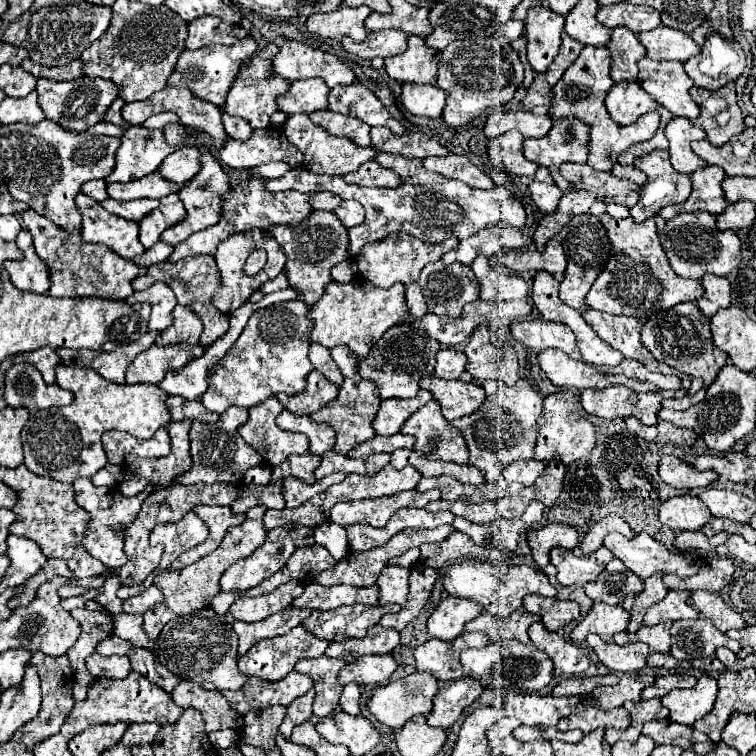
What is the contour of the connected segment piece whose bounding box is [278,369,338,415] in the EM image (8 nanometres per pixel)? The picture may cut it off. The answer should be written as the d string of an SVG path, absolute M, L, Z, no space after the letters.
M312 371L312 379L308 381L306 391L290 397L280 393L278 399L284 405L284 409L288 409L294 415L310 415L314 411L318 411L320 407L324 407L326 403L330 403L334 397L338 395L338 387L332 385L330 381L326 381L326 377L320 371Z

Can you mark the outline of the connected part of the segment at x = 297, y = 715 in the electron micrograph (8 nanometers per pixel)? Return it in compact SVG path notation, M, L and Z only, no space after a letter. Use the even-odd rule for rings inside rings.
M310 689L306 695L298 697L294 703L288 705L286 717L284 717L282 725L280 725L280 733L282 733L286 739L290 739L290 733L292 733L292 729L294 729L296 725L300 725L300 723L304 723L304 721L308 721L308 719L312 717L314 695L316 695L314 689Z

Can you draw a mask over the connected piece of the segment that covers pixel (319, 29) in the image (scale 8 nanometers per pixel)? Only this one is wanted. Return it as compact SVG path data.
M342 5L336 11L330 13L318 13L310 15L306 21L306 27L310 33L320 35L320 37L330 37L330 39L342 39L344 35L352 37L356 43L366 39L366 29L364 29L364 19L372 11L368 7L348 7Z

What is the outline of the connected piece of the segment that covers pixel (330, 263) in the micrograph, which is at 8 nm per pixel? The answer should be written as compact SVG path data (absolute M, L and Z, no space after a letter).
M314 211L302 225L272 225L268 233L282 245L286 253L286 271L290 277L290 287L302 293L302 301L314 305L324 293L324 285L332 281L330 269L346 259L348 235L338 217L330 211Z

